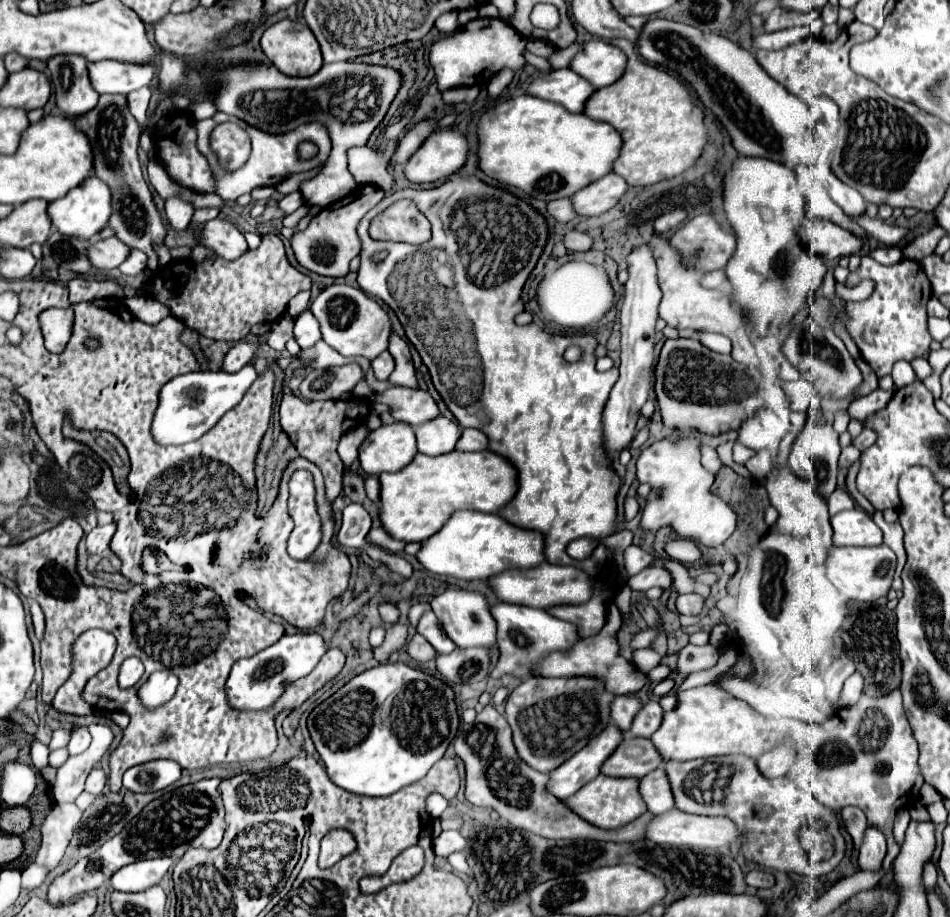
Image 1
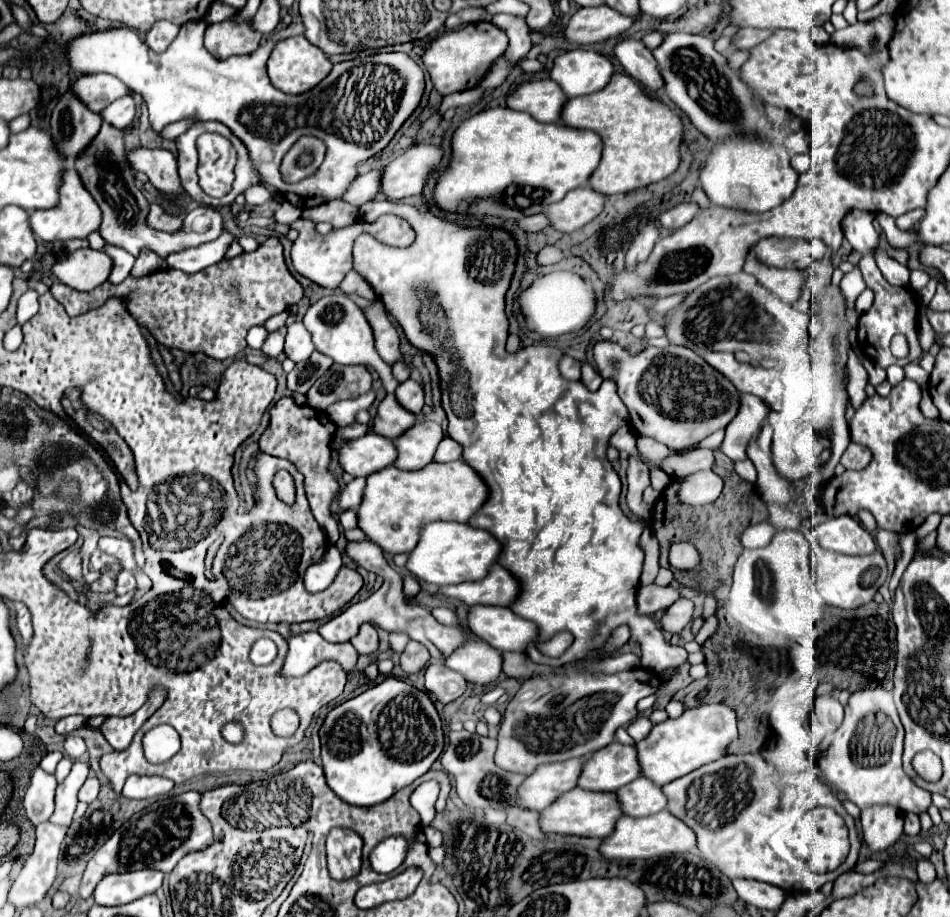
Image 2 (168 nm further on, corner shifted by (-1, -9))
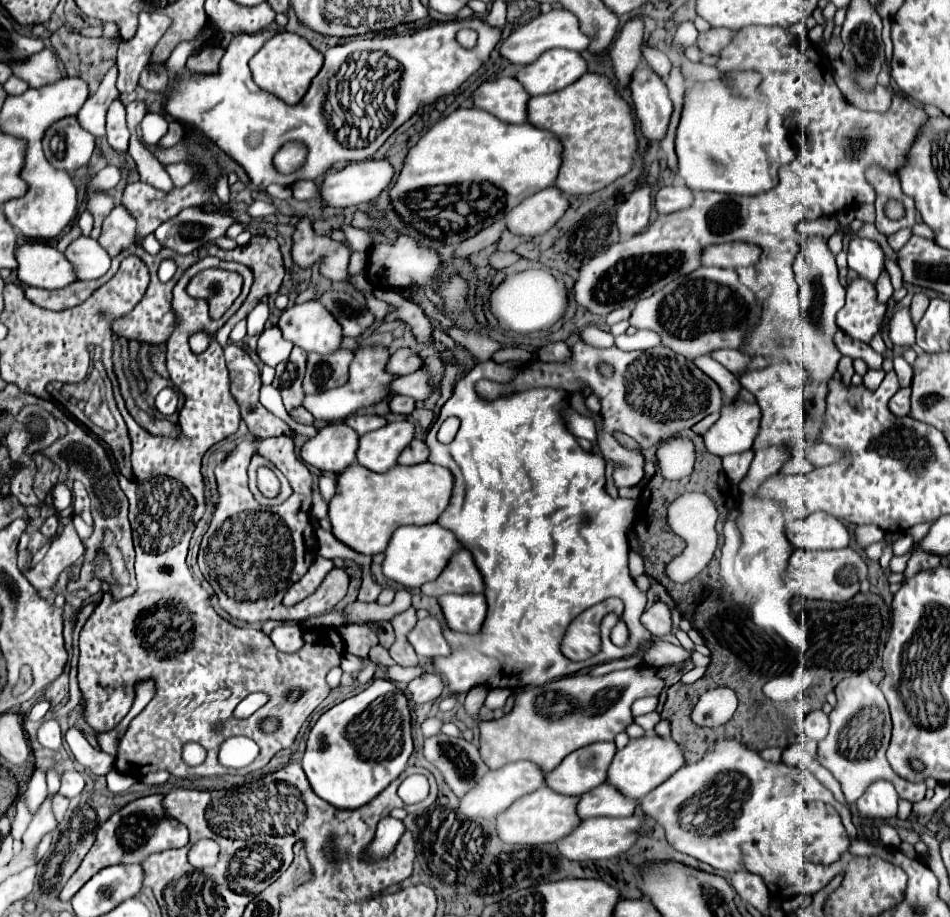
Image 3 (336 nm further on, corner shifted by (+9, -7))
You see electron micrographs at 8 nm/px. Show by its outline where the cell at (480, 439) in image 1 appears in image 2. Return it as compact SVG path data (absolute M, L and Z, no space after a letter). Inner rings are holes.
M444 437L444 441L440 441L440 445L438 445L436 461L448 463L448 461L456 461L456 459L462 459L462 445L458 441L454 441L452 437Z

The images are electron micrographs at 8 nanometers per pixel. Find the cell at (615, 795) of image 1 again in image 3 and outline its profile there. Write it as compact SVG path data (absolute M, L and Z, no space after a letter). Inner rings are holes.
M540 787L538 791L520 797L514 801L506 811L502 811L496 817L496 833L504 843L520 843L520 845L542 845L542 843L554 843L578 823L578 815L574 815L574 803L578 803L576 797L554 793L548 787Z

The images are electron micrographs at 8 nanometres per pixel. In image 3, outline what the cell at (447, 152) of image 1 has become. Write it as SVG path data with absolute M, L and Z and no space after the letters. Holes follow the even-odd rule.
M376 159L350 163L346 167L342 167L340 171L328 171L324 175L320 187L318 187L322 207L344 209L344 207L354 207L354 205L368 203L370 199L380 195L384 189L390 189L390 183L392 183L394 175L396 173L394 173L394 169L392 169L392 165L388 161L376 161Z

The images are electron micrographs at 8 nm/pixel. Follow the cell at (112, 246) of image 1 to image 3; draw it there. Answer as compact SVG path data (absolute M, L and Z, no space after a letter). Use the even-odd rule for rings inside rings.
M24 243L14 251L18 267L18 279L28 287L60 289L74 283L70 263L62 259L62 253L46 243Z

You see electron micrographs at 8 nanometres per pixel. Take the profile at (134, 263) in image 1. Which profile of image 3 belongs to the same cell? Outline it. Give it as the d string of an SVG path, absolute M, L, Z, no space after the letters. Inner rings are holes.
M84 235L66 247L64 257L70 261L72 271L80 281L98 279L110 269L110 255L106 255L106 249L102 249L96 239Z

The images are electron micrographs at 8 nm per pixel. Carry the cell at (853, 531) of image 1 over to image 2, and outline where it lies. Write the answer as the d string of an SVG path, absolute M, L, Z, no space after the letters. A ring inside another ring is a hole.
M850 515L834 517L832 521L820 523L812 529L812 533L824 549L830 549L836 553L870 555L878 549L874 535L870 531L866 531Z

